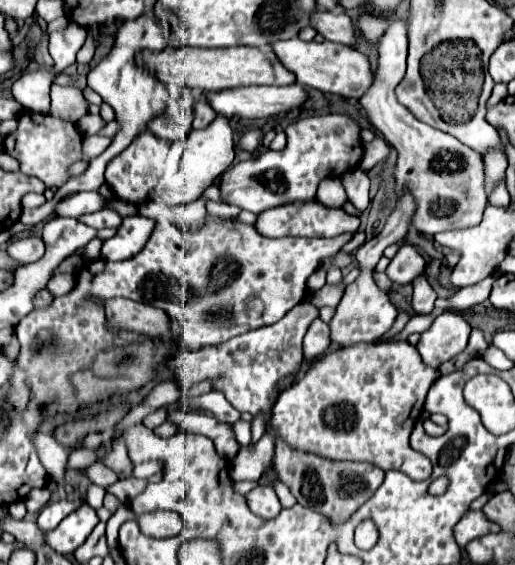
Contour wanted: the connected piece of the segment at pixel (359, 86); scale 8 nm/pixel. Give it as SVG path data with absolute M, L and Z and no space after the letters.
M288 39L288 41L276 41L272 45L272 51L284 61L284 67L288 67L292 73L296 73L296 81L318 89L322 93L332 93L348 99L360 99L366 95L366 91L374 83L374 67L370 65L370 59L346 45L336 45L330 41L316 43L316 41L302 41L302 39Z

